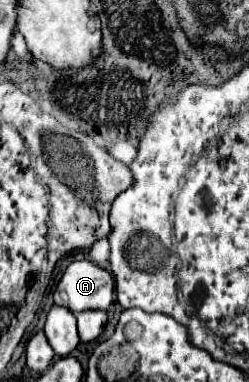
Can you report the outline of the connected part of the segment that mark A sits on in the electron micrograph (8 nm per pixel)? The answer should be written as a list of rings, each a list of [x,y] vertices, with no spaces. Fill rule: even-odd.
[[[90,260],[72,262],[54,290],[54,302],[74,314],[84,310],[108,310],[112,300],[114,278]]]

